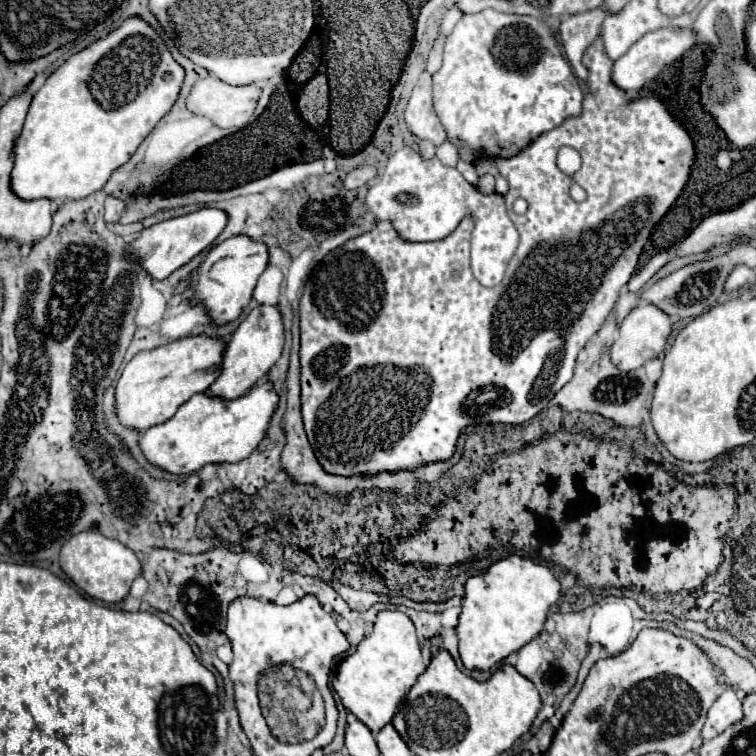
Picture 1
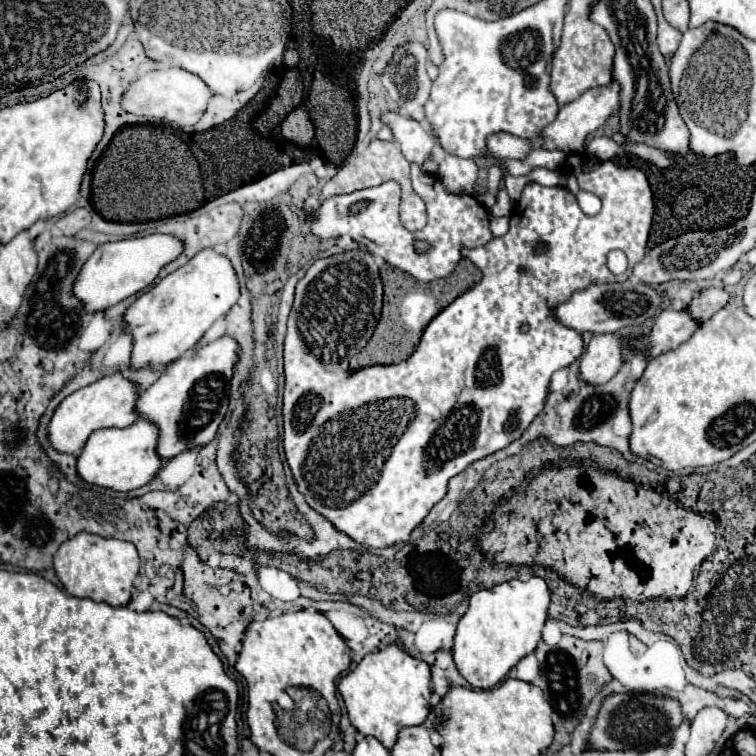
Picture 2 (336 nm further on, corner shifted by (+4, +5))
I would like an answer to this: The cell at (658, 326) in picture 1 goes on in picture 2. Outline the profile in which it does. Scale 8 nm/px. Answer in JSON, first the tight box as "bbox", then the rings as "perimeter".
{"bbox":[578,333,622,385],"perimeter":[[[612,333],[594,335],[582,353],[578,375],[584,383],[602,385],[610,381],[622,367],[622,347],[620,339]]]}

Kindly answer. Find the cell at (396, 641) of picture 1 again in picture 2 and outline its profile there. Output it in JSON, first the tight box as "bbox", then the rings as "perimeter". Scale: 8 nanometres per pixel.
{"bbox":[338,645,430,749],"perimeter":[[[400,645],[368,653],[360,665],[338,683],[350,723],[362,733],[376,737],[386,749],[392,749],[398,731],[410,725],[422,725],[430,713],[430,667],[410,657]]]}

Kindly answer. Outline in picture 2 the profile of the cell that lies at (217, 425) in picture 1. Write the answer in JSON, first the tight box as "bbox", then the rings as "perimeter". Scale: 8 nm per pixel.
{"bbox":[76,419,164,491],"perimeter":[[[138,419],[134,425],[124,429],[98,429],[94,431],[84,449],[76,459],[78,477],[90,485],[98,485],[112,491],[132,491],[146,485],[156,477],[160,465],[164,463],[156,455],[158,429],[146,419]]]}

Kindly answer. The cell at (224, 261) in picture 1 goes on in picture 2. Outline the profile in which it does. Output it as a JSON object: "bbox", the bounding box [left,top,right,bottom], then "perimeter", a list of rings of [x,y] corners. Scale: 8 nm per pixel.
{"bbox":[122,249,240,367],"perimeter":[[[204,249],[194,255],[186,265],[178,267],[164,279],[160,279],[152,289],[144,291],[122,315],[124,331],[132,335],[132,355],[130,367],[162,367],[186,353],[198,339],[210,329],[210,325],[226,315],[230,307],[238,301],[240,287],[232,263]]]}

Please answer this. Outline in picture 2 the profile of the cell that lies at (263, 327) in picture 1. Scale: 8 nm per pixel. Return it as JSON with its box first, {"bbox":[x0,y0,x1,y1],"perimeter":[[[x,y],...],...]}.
{"bbox":[136,337,238,461],"perimeter":[[[220,337],[214,343],[198,349],[192,355],[180,357],[168,367],[168,373],[160,375],[146,391],[140,393],[136,411],[142,419],[158,427],[158,457],[162,461],[176,455],[208,445],[228,409],[228,393],[232,367],[238,361],[238,345],[230,337]]]}

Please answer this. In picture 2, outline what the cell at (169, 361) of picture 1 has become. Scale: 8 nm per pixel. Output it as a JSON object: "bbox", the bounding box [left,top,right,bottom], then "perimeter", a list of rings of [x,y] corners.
{"bbox":[46,373,140,455],"perimeter":[[[120,373],[106,375],[98,379],[96,383],[82,387],[68,395],[56,409],[54,415],[46,427],[50,445],[60,453],[78,455],[86,443],[86,439],[104,427],[128,427],[138,419],[136,413],[136,399],[140,397],[140,391],[134,383],[124,379]]]}

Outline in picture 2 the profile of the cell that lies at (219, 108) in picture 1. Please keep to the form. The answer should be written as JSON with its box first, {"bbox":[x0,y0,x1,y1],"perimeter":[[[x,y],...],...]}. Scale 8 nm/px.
{"bbox":[120,69,212,127],"perimeter":[[[156,69],[132,81],[128,91],[122,95],[120,105],[128,113],[146,117],[150,123],[160,121],[160,123],[170,123],[176,127],[186,127],[200,121],[200,117],[204,115],[208,107],[210,97],[212,93],[208,91],[206,83],[200,77],[184,69]]]}

